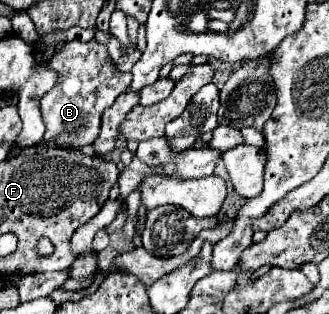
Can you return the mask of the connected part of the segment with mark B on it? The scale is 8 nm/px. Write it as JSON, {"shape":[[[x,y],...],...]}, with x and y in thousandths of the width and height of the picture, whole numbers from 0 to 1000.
{"shape":[[[295,131],[198,137],[198,150],[155,182],[149,213],[179,239],[179,252],[125,315],[125,366],[143,404],[131,443],[173,443],[179,468],[252,468],[283,455],[307,398],[307,354],[337,341],[343,322],[386,290],[398,232],[343,220],[322,143]]]}

